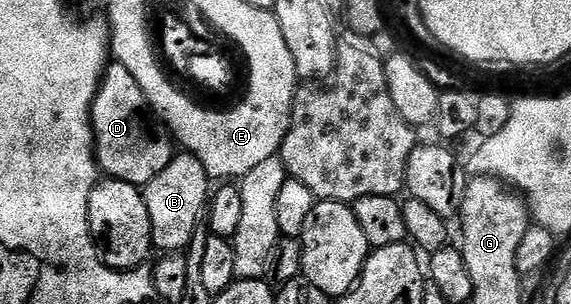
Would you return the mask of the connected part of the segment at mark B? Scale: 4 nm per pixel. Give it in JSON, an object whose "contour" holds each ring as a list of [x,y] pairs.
{"contour":[[[180,154],[143,187],[153,226],[153,247],[161,253],[181,253],[186,250],[198,224],[206,214],[207,204],[211,198],[211,180],[207,169],[203,169],[201,162],[193,155]]]}

